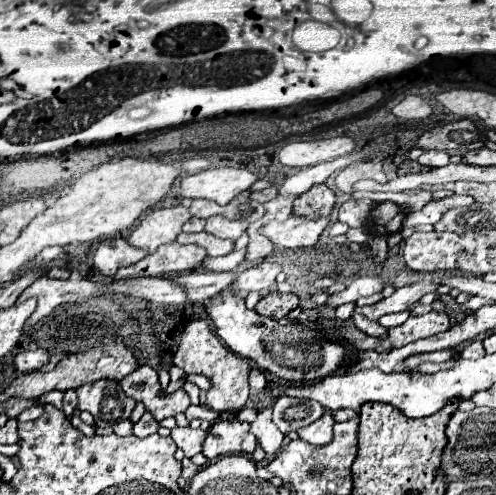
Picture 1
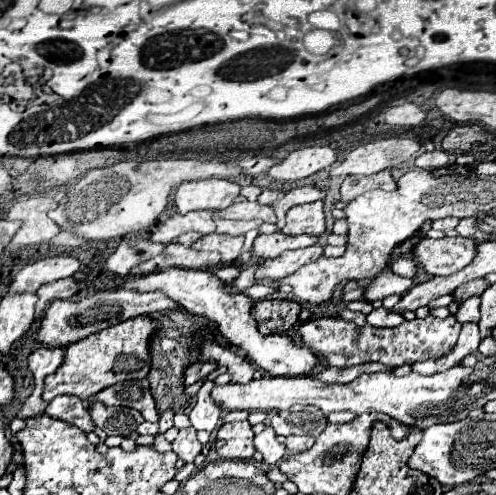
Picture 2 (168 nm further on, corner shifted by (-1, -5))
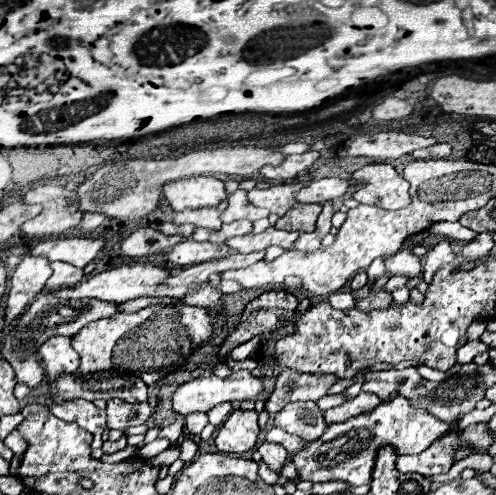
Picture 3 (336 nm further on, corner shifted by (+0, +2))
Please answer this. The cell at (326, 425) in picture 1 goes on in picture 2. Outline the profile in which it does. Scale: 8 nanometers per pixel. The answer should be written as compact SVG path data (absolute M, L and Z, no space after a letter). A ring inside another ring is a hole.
M291 435L291 437L287 437L285 447L287 447L289 451L293 451L293 453L299 453L299 451L311 449L313 443L315 443L315 439L311 439L311 437L307 437L307 435L303 435L303 437L299 437L299 435Z

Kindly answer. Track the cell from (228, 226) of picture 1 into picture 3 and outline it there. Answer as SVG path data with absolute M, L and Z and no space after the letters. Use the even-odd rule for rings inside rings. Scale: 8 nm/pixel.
M236 190L234 194L230 194L228 198L228 208L222 212L222 220L224 222L234 222L234 220L240 220L240 218L248 218L248 220L258 220L258 218L264 218L268 216L270 212L268 210L262 210L262 208L256 208L248 202L246 198L246 190Z

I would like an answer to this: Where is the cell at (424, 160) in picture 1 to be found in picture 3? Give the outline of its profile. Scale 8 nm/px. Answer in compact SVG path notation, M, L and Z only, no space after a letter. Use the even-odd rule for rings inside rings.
M440 142L440 144L434 144L424 150L414 150L412 156L414 158L448 158L450 152L452 152L452 146L446 142Z

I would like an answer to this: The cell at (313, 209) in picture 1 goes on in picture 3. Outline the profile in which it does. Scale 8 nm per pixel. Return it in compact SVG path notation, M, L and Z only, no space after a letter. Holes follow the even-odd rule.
M304 204L302 208L292 208L282 218L278 218L274 228L312 232L316 228L316 218L318 218L320 210L322 210L322 206L318 206L318 204Z

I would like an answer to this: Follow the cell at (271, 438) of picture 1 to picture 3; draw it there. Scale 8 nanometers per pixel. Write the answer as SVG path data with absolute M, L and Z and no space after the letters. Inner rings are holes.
M264 442L264 444L258 448L258 452L262 454L262 462L264 462L270 470L274 470L276 474L282 472L284 464L286 464L288 458L290 458L290 454L288 454L280 444L270 444L270 442Z

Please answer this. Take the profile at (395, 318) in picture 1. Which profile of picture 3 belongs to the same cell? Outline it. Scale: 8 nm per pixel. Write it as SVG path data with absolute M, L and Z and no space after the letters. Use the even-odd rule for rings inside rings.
M380 288L376 292L370 290L366 298L356 298L356 306L360 310L380 310L380 308L388 308L390 304L392 304L392 296L384 288Z

